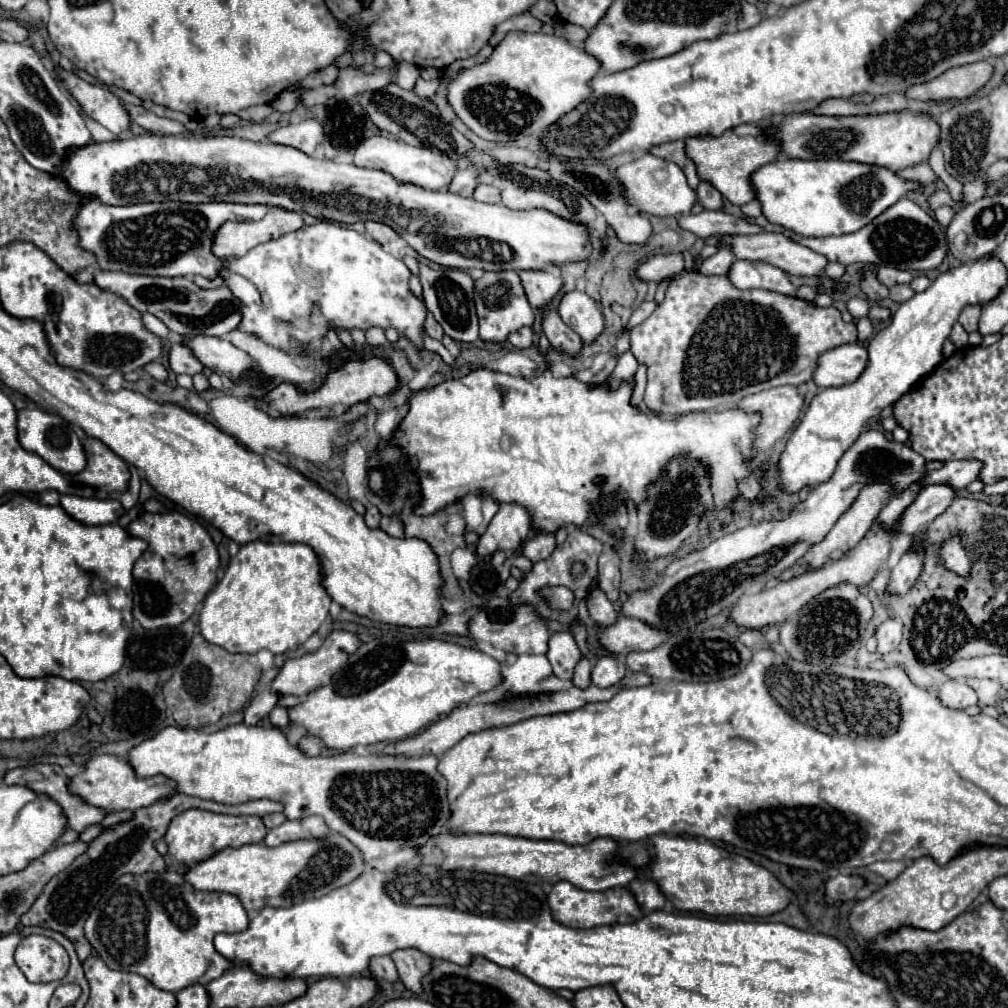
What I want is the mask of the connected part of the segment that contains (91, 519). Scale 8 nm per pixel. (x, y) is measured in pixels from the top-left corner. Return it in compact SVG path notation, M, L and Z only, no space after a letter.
M61 495L59 503L69 517L83 525L115 523L123 515L123 507L117 499L85 498L77 495Z

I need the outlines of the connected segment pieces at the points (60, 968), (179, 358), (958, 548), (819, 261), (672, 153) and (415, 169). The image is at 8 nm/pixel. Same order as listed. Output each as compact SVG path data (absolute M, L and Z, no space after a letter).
M43 935L23 937L15 951L17 967L33 983L57 981L67 975L69 955L53 939Z
M185 343L171 345L171 349L169 349L169 365L177 375L181 375L181 373L197 375L197 373L203 371L203 365L197 361L193 351Z
M953 535L951 539L941 543L941 549L939 549L941 565L945 569L957 573L959 577L969 577L971 569L973 569L971 551L973 551L973 547L965 547L961 543L961 535Z
M757 233L757 235L737 235L737 237L731 237L731 235L725 235L723 241L719 243L721 245L731 245L733 247L733 253L737 259L749 259L749 261L765 261L765 263L771 263L771 265L777 265L779 269L787 271L789 275L821 275L823 269L827 267L827 259L815 251L811 251L809 247L801 245L801 243L795 243L793 239L789 239L787 235L783 233Z
M677 139L673 143L663 143L663 145L657 145L651 149L651 153L655 157L661 157L661 159L667 159L667 161L673 161L677 163L685 175L687 175L687 181L689 185L695 189L699 185L699 177L697 177L697 169L695 169L695 163L687 157L685 153L685 139Z
M381 135L365 139L357 147L353 163L359 165L359 167L383 169L383 171L391 173L401 183L413 183L413 185L419 185L419 187L425 187L425 189L447 189L455 171L457 171L455 161L451 161L449 157L445 157L441 153L433 153L431 149L413 147L413 145L407 145L399 139L387 139L387 137L381 137Z

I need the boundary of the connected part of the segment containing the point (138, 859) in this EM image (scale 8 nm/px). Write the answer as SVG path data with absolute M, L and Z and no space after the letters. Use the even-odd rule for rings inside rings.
M177 793L171 799L161 799L161 801L153 803L151 807L135 811L133 819L129 819L125 823L119 823L119 825L113 825L113 827L107 827L89 845L87 853L77 857L67 871L55 875L45 885L41 897L35 901L31 911L21 917L21 923L23 925L49 927L49 929L55 929L55 931L63 933L65 937L69 937L73 941L73 945L77 949L77 955L79 955L79 961L85 961L91 955L91 945L83 935L83 923L89 917L95 903L99 901L101 893L105 891L105 883L113 883L123 873L145 873L145 871L161 873L165 869L165 863L163 863L163 857L155 851L153 843L155 843L155 839L161 839L165 835L173 817L177 817L181 811L187 811L187 809L193 809L193 807L213 811L213 813L259 815L259 817L263 817L267 813L275 813L275 811L283 811L281 803L265 801L265 799L257 799L257 801L249 801L249 803L241 803L241 805L223 805L223 803L205 801L205 799L199 799L199 797L189 797L189 795L183 795L183 793Z

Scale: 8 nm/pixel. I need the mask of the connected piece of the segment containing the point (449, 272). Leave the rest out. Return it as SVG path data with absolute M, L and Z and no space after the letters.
M421 263L421 283L423 283L423 301L435 321L443 327L445 335L459 343L473 343L479 337L475 303L473 303L473 279L461 269L431 269Z

